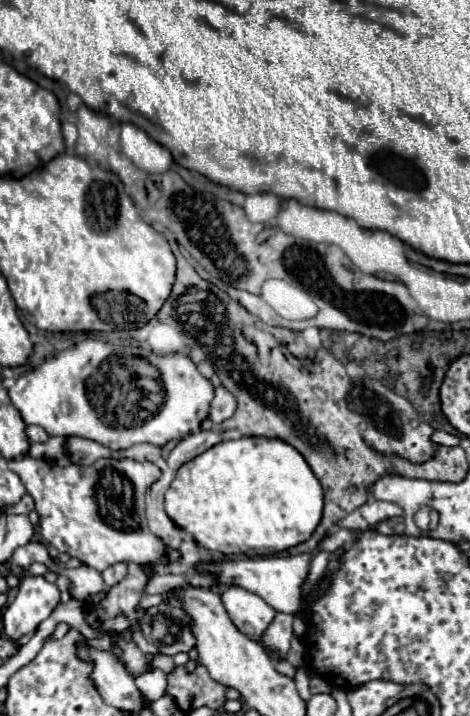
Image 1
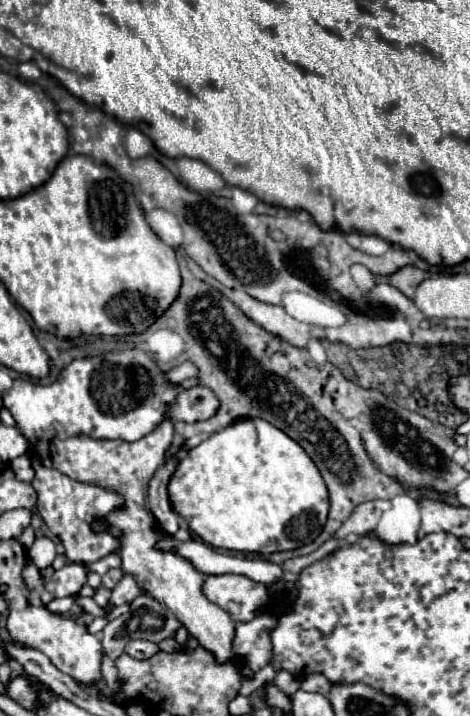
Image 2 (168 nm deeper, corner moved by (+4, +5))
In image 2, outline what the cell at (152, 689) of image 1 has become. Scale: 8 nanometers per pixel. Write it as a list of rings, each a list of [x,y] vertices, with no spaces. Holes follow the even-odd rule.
[[[63,597],[63,599],[53,599],[47,605],[47,609],[53,611],[53,613],[67,613],[71,605],[73,605],[73,597]]]

